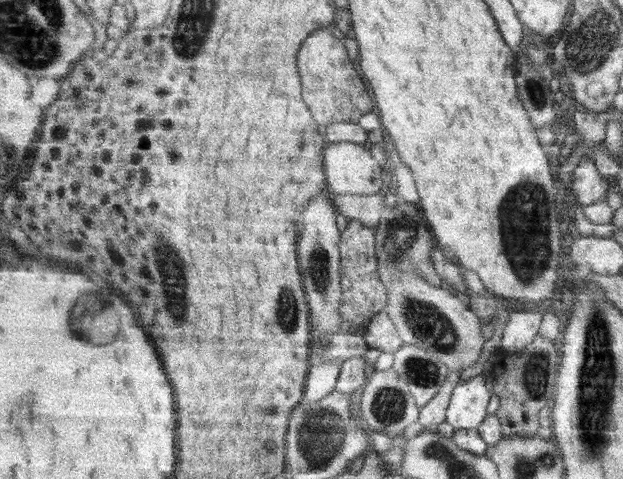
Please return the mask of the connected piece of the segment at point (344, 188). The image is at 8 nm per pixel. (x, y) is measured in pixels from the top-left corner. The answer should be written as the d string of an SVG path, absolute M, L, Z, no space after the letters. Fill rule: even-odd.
M342 141L341 143L328 142L324 155L329 194L371 196L383 192L388 177L387 167L380 166L380 163L372 157L372 153L366 145L348 141Z

